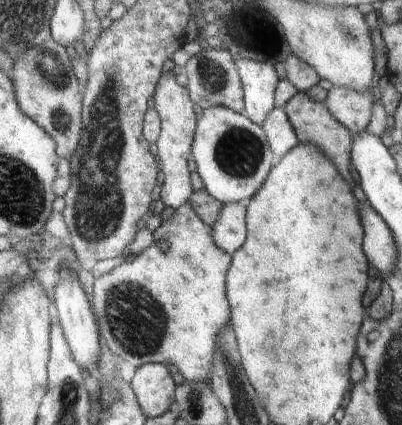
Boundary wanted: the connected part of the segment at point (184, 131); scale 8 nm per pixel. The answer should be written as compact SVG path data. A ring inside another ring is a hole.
M165 72L159 81L159 87L156 90L153 99L153 107L158 112L161 119L161 130L157 141L158 155L160 158L162 176L161 192L158 199L161 199L166 207L172 209L179 208L189 201L192 195L192 185L190 185L190 169L188 169L188 159L190 159L190 145L194 135L194 109L192 109L192 99L189 95L189 89L176 82L176 75L171 72Z

